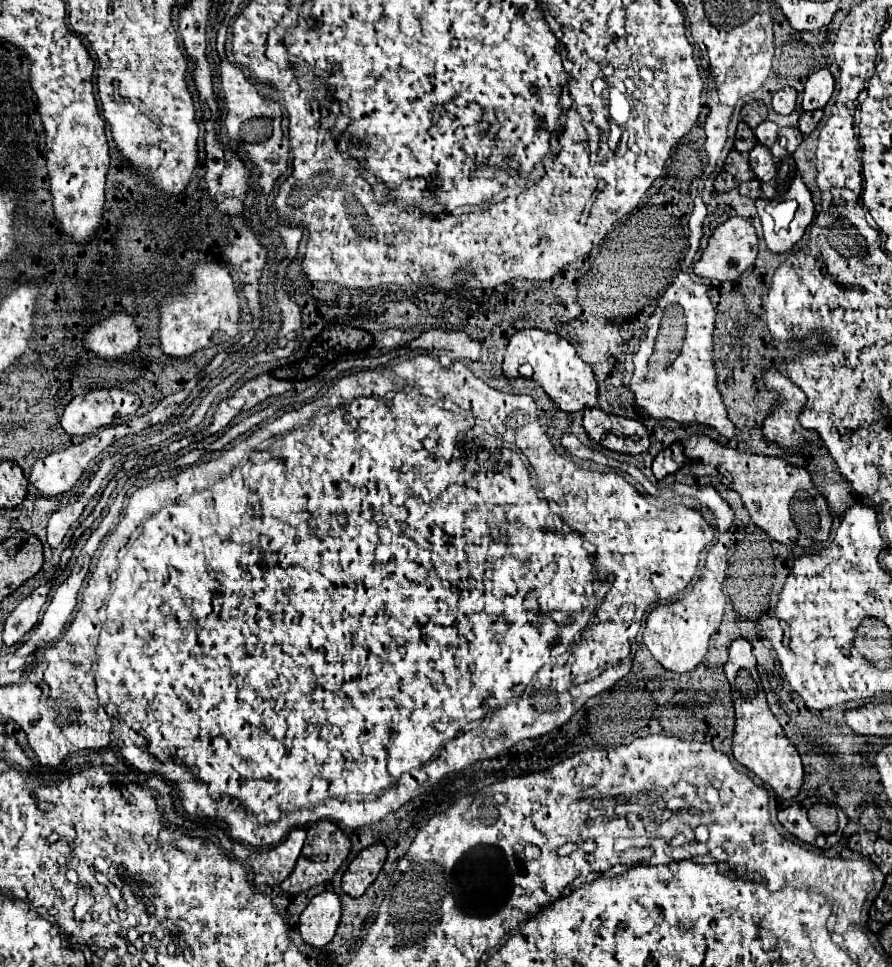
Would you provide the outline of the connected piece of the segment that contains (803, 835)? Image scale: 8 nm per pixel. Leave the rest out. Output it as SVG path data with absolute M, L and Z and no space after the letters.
M791 805L785 807L777 813L777 821L797 839L805 841L805 843L815 843L815 837L819 835L819 831L809 823L807 819L807 811L799 805Z

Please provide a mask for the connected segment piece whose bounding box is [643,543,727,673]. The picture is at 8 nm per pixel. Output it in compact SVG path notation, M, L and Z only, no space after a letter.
M725 543L719 549L717 547L711 549L711 553L707 555L707 565L703 567L701 577L697 579L693 589L673 603L657 605L645 621L643 641L649 647L651 655L667 671L687 673L704 661L709 646L707 641L719 629L719 623L721 623L723 611L725 611L725 601L727 601L727 597L721 589L721 583L725 577L725 557L723 555L725 555Z

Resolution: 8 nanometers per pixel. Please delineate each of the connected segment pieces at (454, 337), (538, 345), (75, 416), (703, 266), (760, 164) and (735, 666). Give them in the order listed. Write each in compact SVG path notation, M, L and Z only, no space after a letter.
M429 329L419 337L417 345L435 355L443 367L449 367L459 359L477 361L481 353L481 343L477 339L471 339L465 331Z
M521 329L517 331L507 345L505 351L505 361L503 361L503 373L507 377L517 377L517 369L519 365L529 363L533 369L543 367L545 371L545 383L541 383L549 395L555 395L551 387L559 387L561 389L561 409L571 413L571 411L581 411L585 407L595 407L597 405L597 381L595 375L591 371L591 367L577 355L575 347L549 331L541 331L541 329Z
M91 389L71 399L63 411L61 425L71 435L89 435L113 423L115 417L133 415L139 405L141 397L137 393L125 389Z
M731 217L719 227L713 229L707 249L703 251L701 259L695 263L695 275L717 279L717 281L735 281L749 265L753 265L757 257L757 233L755 227L745 217Z
M757 143L751 151L749 151L749 163L751 163L751 169L755 171L755 175L761 179L761 181L769 181L773 175L775 175L775 161L773 161L773 155L769 151L769 147Z
M733 639L729 645L729 661L725 663L725 675L729 679L731 685L735 685L735 677L739 669L749 669L753 679L757 675L757 667L755 667L755 657L751 653L751 643L747 639Z

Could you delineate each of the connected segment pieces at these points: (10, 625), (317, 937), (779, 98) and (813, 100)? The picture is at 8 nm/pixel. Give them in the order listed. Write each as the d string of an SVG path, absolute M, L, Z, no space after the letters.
M53 581L39 585L27 599L23 599L7 617L5 629L3 629L3 643L15 645L27 631L31 631L39 619L39 611L43 603L47 601L49 589Z
M325 891L315 895L299 917L299 933L303 941L313 947L327 945L335 937L339 917L341 905L335 893Z
M783 87L773 95L771 105L779 115L789 115L795 109L795 97L797 97L797 93L793 87Z
M821 69L813 75L809 75L807 83L805 83L805 91L803 91L803 109L805 111L815 111L815 109L823 109L831 97L835 89L835 81L829 69Z

